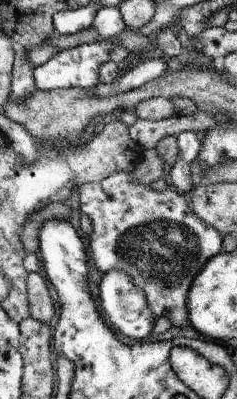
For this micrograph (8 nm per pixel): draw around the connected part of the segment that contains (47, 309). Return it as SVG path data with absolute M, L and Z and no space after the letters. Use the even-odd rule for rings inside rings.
M31 273L27 277L27 295L31 303L31 317L49 324L56 311L44 274Z

